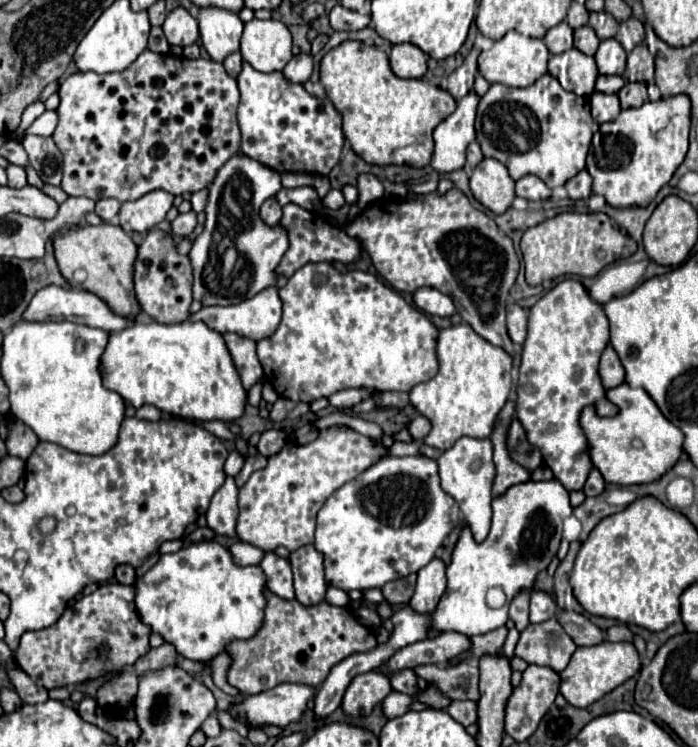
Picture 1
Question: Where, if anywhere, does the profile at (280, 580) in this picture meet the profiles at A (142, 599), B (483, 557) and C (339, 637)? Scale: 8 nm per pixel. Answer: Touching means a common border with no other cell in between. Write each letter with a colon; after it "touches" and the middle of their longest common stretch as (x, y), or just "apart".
A: touches (265, 575)
B: apart
C: touches (280, 596)

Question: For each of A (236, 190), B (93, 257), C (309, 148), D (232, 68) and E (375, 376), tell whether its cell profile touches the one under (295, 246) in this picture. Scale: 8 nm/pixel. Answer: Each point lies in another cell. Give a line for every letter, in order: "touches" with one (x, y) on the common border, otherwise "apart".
A: touches (286, 249)
B: apart
C: apart
D: apart
E: touches (306, 264)

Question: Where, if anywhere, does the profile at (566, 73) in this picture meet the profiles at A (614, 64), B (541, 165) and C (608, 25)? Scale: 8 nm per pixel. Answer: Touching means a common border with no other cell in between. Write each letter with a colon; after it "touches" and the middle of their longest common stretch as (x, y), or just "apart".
A: touches (596, 65)
B: touches (564, 88)
C: apart

